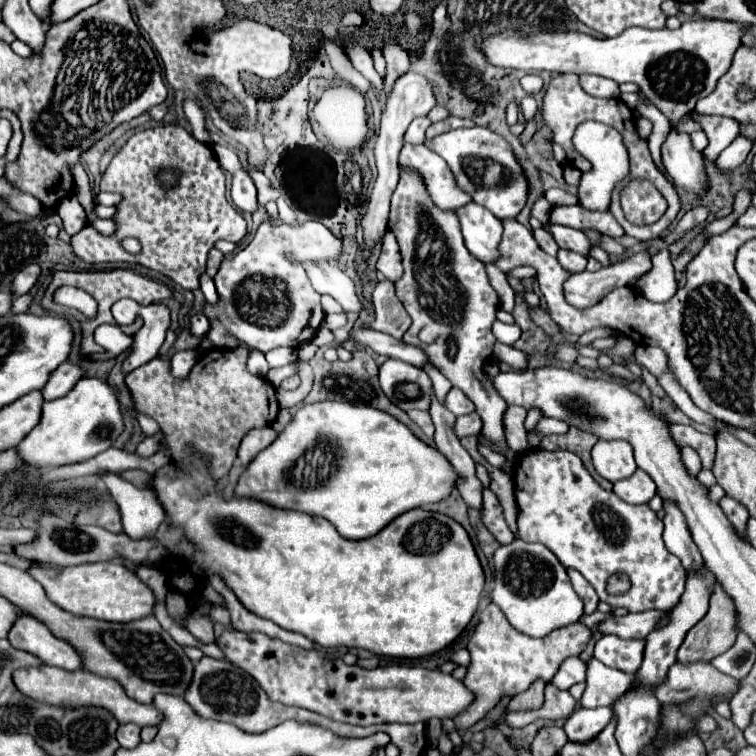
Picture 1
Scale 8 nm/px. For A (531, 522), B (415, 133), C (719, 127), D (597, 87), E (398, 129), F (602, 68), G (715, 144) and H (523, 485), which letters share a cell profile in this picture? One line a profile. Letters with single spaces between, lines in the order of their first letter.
A H
B
C G
D
E
F

